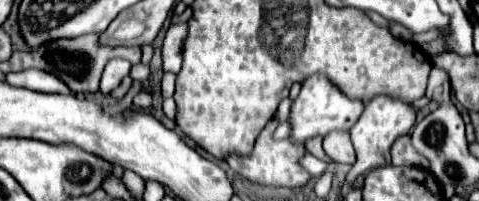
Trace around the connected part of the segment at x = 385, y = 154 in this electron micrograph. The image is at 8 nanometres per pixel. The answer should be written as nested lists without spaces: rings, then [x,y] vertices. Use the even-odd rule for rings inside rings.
[[[376,96],[374,100],[370,100],[366,104],[360,120],[350,130],[352,144],[354,144],[358,160],[346,176],[346,181],[352,184],[360,174],[364,174],[368,170],[374,170],[378,166],[390,164],[392,144],[396,142],[396,138],[400,138],[404,134],[410,134],[414,122],[416,122],[416,114],[414,114],[414,108],[410,104],[402,104],[400,100],[390,100],[388,96]]]

